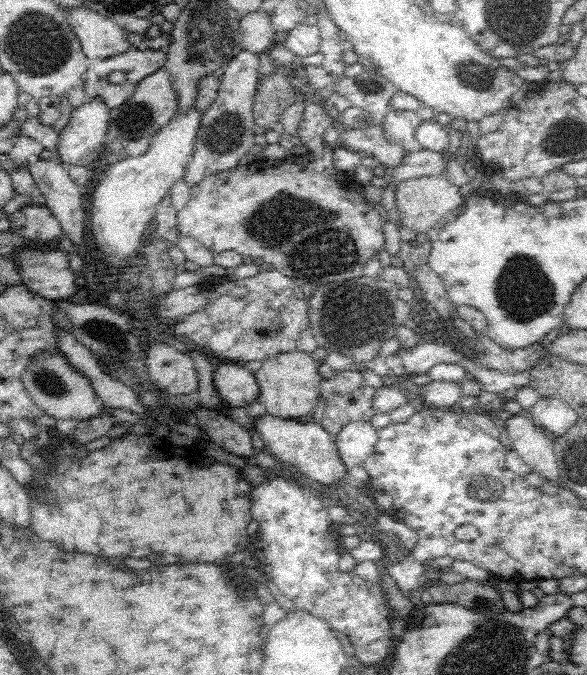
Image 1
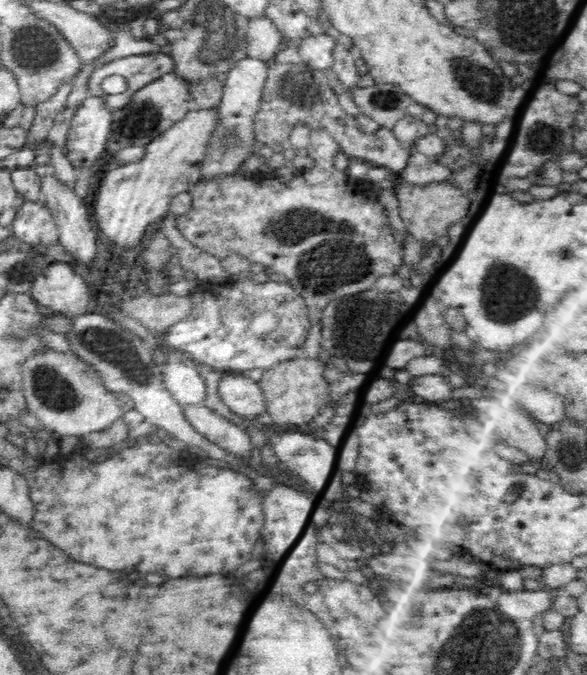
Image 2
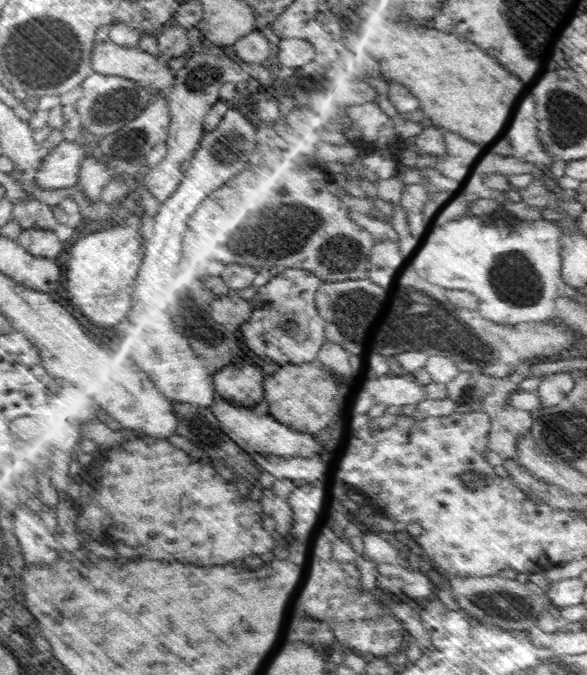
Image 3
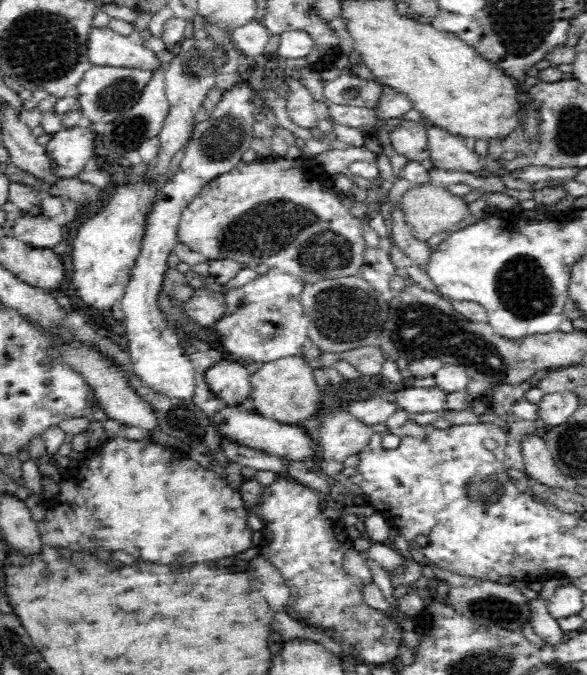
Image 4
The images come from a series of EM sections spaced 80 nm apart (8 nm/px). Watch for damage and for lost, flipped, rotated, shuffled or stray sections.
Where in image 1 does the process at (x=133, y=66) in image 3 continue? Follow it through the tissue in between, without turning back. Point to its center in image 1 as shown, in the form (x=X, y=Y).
(x=101, y=38)

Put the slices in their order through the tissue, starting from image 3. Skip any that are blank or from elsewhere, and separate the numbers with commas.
3, 4, 1, 2

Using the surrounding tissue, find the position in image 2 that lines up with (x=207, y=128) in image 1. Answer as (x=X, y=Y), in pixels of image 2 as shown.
(x=212, y=138)

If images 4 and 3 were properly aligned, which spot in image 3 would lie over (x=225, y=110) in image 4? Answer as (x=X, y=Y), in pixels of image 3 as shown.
(x=230, y=118)

